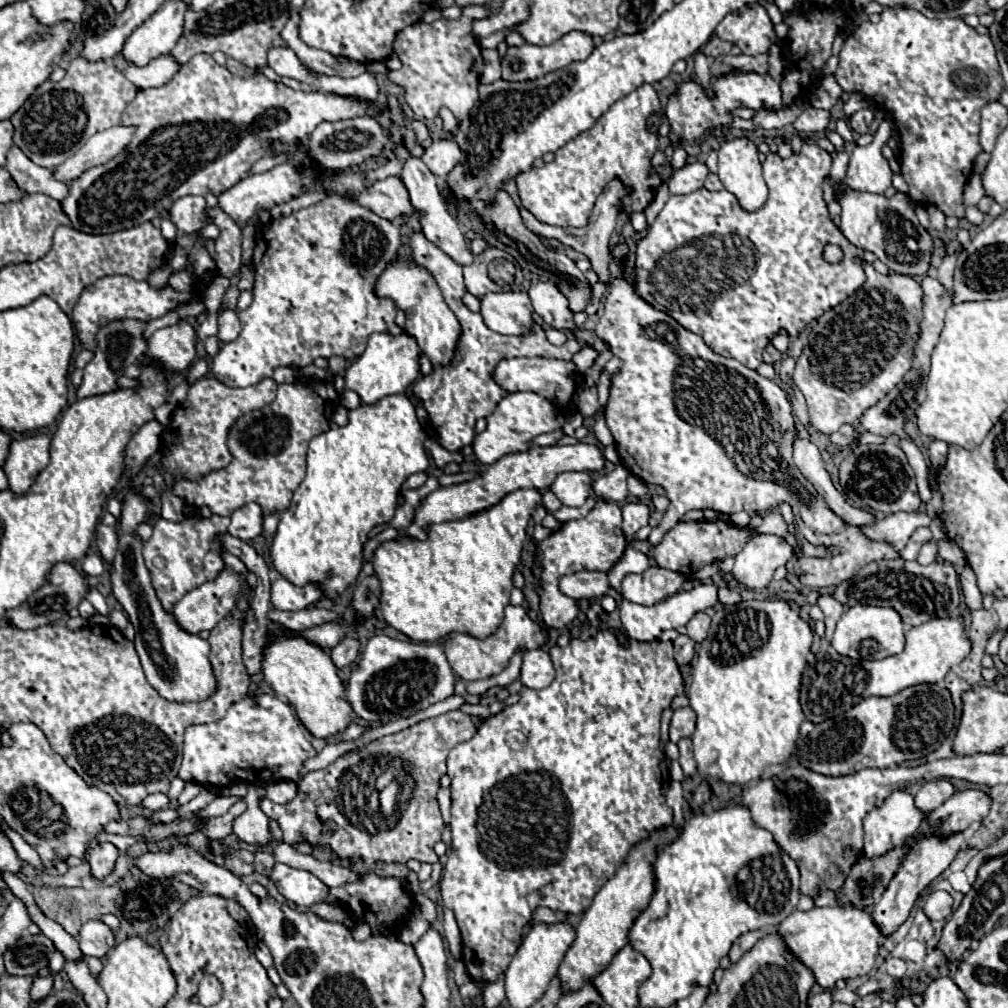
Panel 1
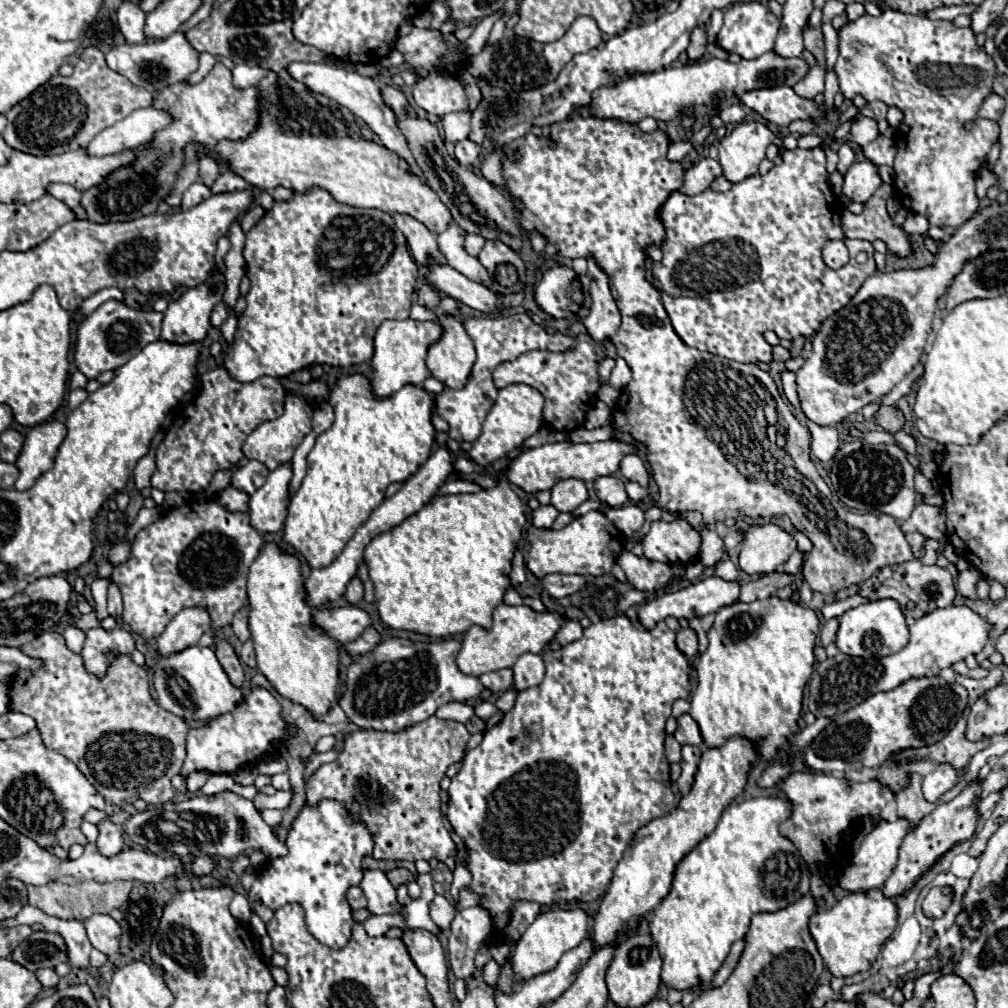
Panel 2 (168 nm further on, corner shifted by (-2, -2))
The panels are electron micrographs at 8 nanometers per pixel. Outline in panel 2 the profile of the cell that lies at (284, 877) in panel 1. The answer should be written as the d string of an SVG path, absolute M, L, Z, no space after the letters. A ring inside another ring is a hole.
M320 800L316 806L302 806L284 844L288 854L268 860L256 872L248 898L270 910L278 910L286 902L298 902L306 910L308 932L328 948L344 948L354 926L346 892L362 880L362 858L370 856L374 848L372 832L362 820L354 820L340 800Z

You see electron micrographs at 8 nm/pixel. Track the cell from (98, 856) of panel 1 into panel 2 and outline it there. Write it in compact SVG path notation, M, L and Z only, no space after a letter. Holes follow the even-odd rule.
M110 818L100 820L96 826L98 826L98 830L100 830L98 840L96 840L96 846L100 848L100 852L106 854L106 856L118 854L118 852L122 850L122 846L124 846L122 830L120 830Z

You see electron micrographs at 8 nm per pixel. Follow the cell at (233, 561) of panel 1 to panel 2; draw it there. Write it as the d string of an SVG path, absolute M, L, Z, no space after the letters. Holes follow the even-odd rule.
M266 542L248 574L248 628L252 634L260 672L276 692L306 706L322 718L336 702L338 644L312 624L312 608L306 602L302 564L274 542Z

